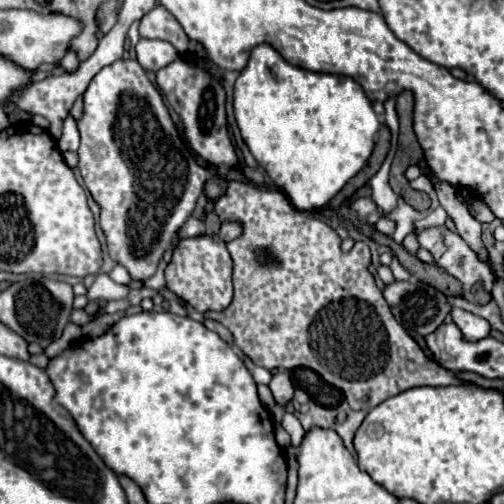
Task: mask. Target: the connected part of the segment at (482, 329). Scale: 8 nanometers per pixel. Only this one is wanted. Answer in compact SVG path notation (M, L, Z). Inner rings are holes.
M451 308L451 320L457 324L457 328L461 330L467 342L477 342L489 336L489 330L491 330L489 322L471 312L465 312L461 308Z

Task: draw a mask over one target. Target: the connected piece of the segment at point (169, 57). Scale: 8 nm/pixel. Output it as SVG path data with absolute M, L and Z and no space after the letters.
M141 38L135 50L137 50L137 62L149 72L157 72L157 70L165 68L167 64L181 58L179 52L175 50L175 46L165 40Z

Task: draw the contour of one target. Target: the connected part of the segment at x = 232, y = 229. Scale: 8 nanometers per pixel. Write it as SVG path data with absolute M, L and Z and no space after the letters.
M225 222L225 224L221 226L219 238L221 238L223 242L231 242L231 240L235 240L239 234L241 234L241 226L239 226L239 224L235 224L235 222Z

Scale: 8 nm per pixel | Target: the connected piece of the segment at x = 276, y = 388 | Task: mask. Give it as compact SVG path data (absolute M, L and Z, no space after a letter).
M277 372L271 382L269 382L269 388L273 392L273 398L279 406L287 406L293 398L293 384L291 384L291 378L289 378L289 372Z

